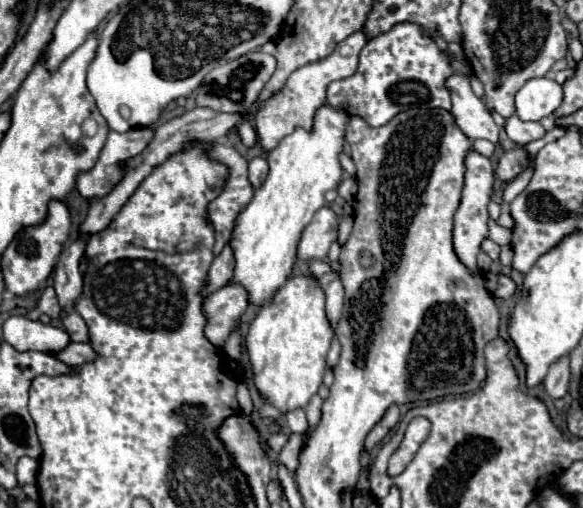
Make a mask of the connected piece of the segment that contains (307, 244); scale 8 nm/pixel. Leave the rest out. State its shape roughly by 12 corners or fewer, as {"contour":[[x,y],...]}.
{"contour":[[323,206],[303,230],[297,258],[323,260],[339,216]]}

